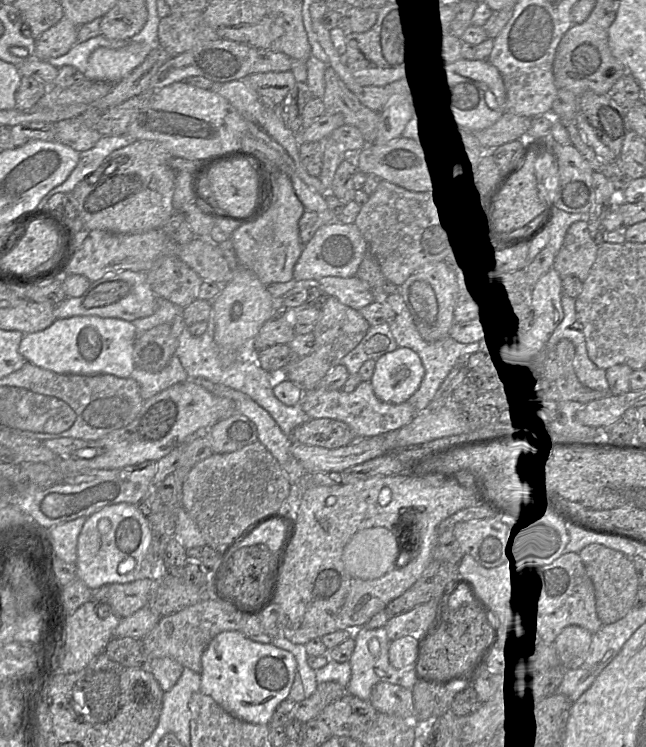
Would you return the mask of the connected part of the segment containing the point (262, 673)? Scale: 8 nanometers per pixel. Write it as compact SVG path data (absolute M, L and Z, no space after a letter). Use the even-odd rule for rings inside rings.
M237 630L216 635L201 660L200 691L234 717L254 724L270 724L275 709L288 698L297 674L292 653L271 643L255 642Z

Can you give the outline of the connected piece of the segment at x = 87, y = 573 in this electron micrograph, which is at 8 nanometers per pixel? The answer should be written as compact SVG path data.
M119 503L101 508L86 518L77 540L77 579L90 589L131 583L162 569L162 558L151 551L149 520L137 505Z

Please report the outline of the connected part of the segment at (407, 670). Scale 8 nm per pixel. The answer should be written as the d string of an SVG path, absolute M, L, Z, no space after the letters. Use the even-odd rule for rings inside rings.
M362 627L360 630L355 630L350 638L354 638L355 648L349 661L351 666L351 679L346 686L349 695L369 701L373 687L379 682L398 685L406 689L411 689L412 691L416 680L411 665L397 670L389 663L388 651L391 641L387 637L384 627L373 630Z

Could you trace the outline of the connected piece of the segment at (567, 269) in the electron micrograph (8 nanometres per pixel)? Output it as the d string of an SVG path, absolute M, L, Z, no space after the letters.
M586 220L574 222L555 255L553 268L563 278L575 276L582 282L595 262L598 245L591 238Z

